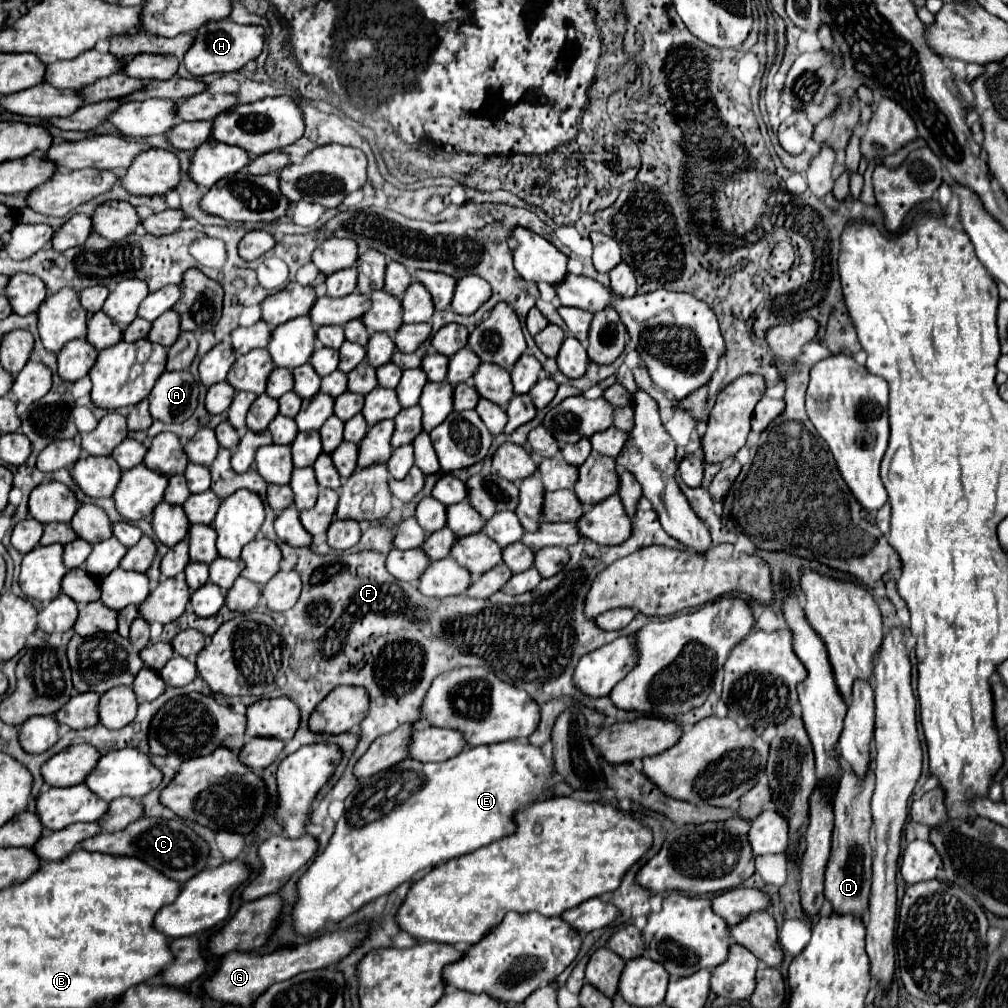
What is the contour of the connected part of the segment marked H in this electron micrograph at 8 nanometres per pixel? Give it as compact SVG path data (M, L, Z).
M231 19L209 21L191 33L193 43L185 51L183 65L193 73L193 77L203 77L209 73L231 73L245 67L247 61L255 59L265 43L265 29L259 25L239 25Z

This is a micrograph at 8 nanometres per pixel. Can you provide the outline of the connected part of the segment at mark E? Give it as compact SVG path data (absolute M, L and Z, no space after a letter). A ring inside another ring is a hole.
M505 741L467 747L457 757L441 763L417 763L413 759L403 759L397 765L359 781L353 793L345 799L345 813L337 821L329 845L313 859L295 885L297 903L291 909L293 933L311 937L323 931L329 923L343 921L377 897L389 895L401 883L417 877L419 873L513 833L515 811L527 807L533 793L541 793L545 789L545 779L551 773L553 761L545 759L539 747L531 743Z

